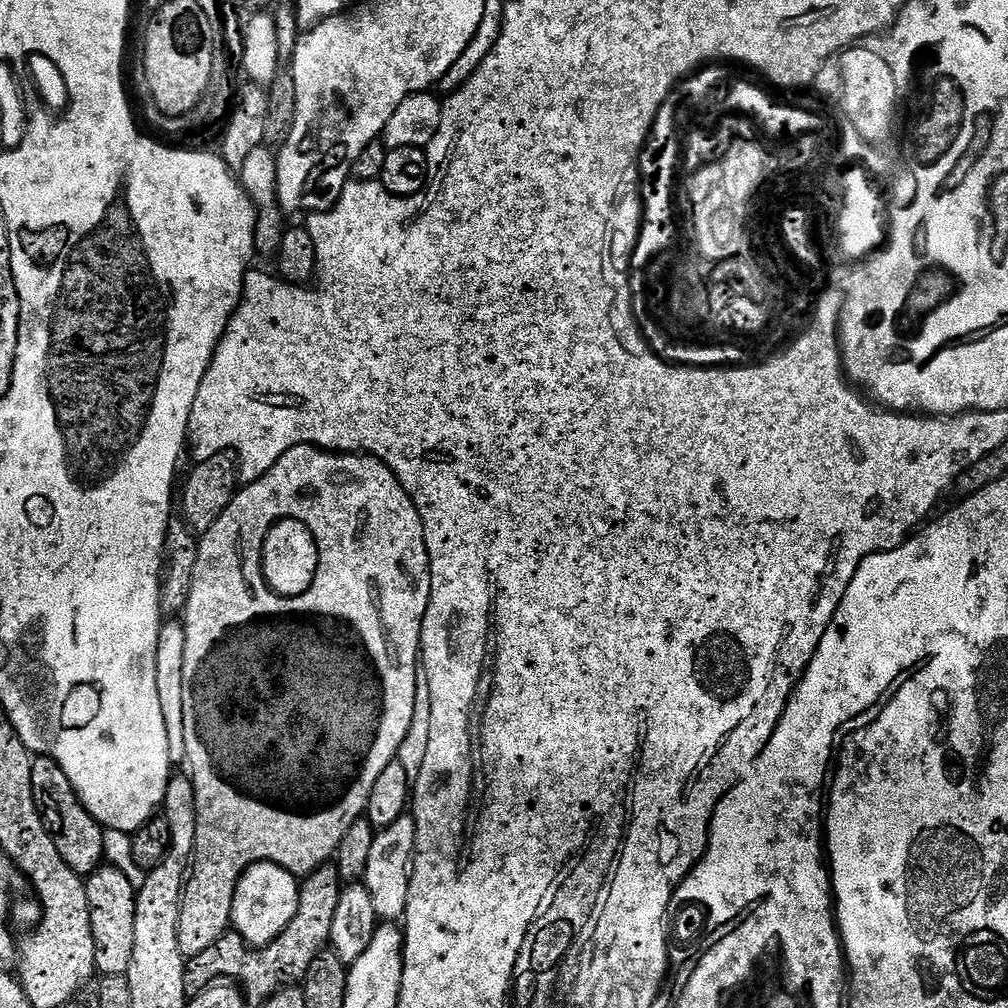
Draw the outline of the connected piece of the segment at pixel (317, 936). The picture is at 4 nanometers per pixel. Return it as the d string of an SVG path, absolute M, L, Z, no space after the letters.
M329 862L315 868L303 877L298 898L298 914L294 914L290 926L274 942L264 948L251 948L245 938L235 930L224 932L214 946L191 957L184 966L184 995L191 998L211 988L213 984L235 982L249 1001L263 1002L274 992L291 985L292 980L308 971L310 962L330 941L330 925L338 910L338 898L342 881L335 863Z

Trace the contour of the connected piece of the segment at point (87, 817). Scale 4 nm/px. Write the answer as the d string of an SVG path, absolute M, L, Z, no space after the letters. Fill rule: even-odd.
M36 756L30 770L30 786L34 790L34 802L42 809L46 830L54 838L54 846L58 846L58 854L62 854L62 862L81 878L97 872L105 863L105 829L78 798L70 778L66 778L66 770L62 770L54 758Z

